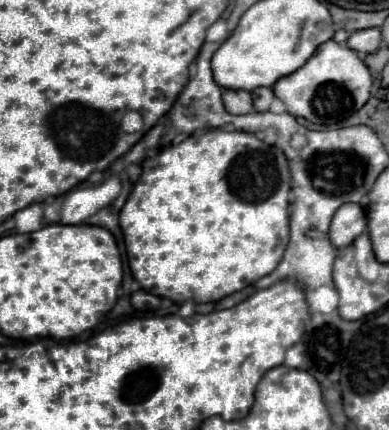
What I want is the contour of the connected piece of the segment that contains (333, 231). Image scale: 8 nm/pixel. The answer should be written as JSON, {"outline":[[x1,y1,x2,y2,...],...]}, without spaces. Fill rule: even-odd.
{"outline":[[347,202,335,212,329,228,329,238,333,246,343,248,349,246,349,242,353,242,353,238,357,238,365,228,367,228,365,208,361,204]]}

